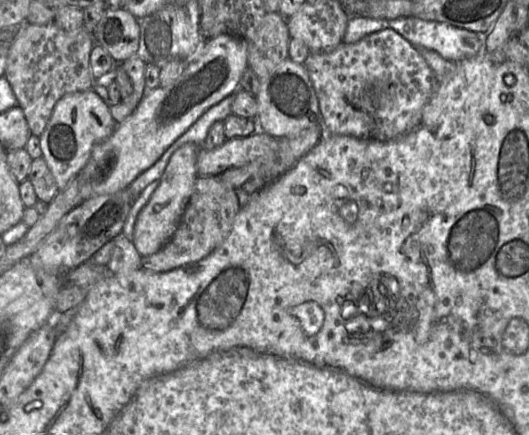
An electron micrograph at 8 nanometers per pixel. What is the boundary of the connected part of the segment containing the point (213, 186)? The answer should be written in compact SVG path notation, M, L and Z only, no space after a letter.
M198 176L176 232L158 252L142 257L142 267L155 272L167 272L207 257L226 239L239 210L240 205L235 188L224 183L219 176Z

